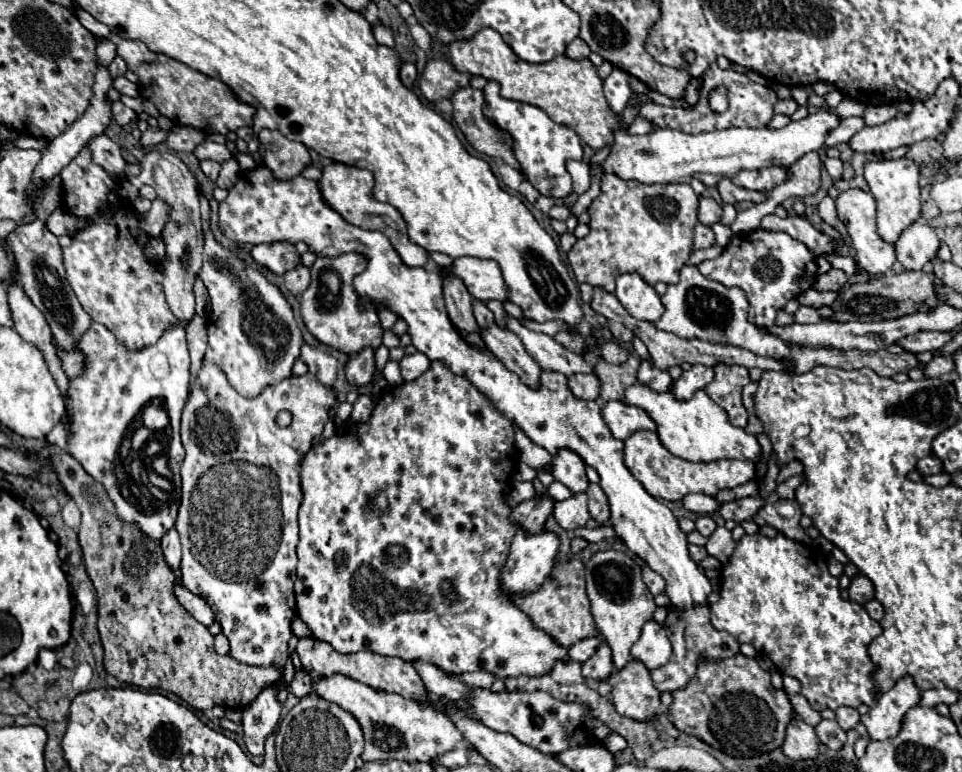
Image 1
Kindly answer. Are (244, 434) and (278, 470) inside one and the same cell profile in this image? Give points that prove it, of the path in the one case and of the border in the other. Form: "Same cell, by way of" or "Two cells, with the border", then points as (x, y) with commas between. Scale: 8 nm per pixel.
Same cell, by way of (262, 454), (270, 454)

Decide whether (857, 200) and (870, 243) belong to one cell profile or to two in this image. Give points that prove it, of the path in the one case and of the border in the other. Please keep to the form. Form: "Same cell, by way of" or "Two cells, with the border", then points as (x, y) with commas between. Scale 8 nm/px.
Same cell, by way of (862, 221)

